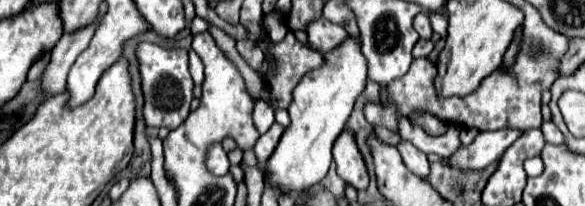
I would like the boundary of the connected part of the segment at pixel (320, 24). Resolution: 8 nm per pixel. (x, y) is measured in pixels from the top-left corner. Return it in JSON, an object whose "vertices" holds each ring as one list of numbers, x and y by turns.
{"vertices":[[324,17,308,23,306,35,308,35,310,47,316,49,316,51,320,51,320,53,326,53,326,51,338,47,348,37,348,33,346,33,344,27,332,23,332,21,324,19]]}

